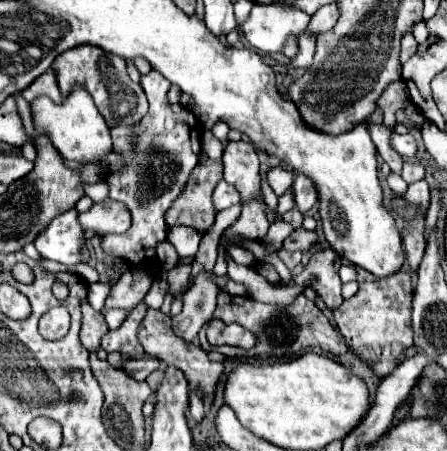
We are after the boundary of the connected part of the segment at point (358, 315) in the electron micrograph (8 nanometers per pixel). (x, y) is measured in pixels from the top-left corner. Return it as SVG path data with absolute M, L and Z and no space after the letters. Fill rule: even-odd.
M400 270L388 278L362 282L358 294L352 296L350 300L344 300L342 306L334 310L334 322L340 330L346 346L350 348L350 352L356 358L360 358L364 364L368 364L378 378L388 376L396 366L400 366L406 360L406 350L412 346L412 340L414 340L412 320L410 320L410 316L412 316L412 292L414 292L414 288L412 288L410 272Z

